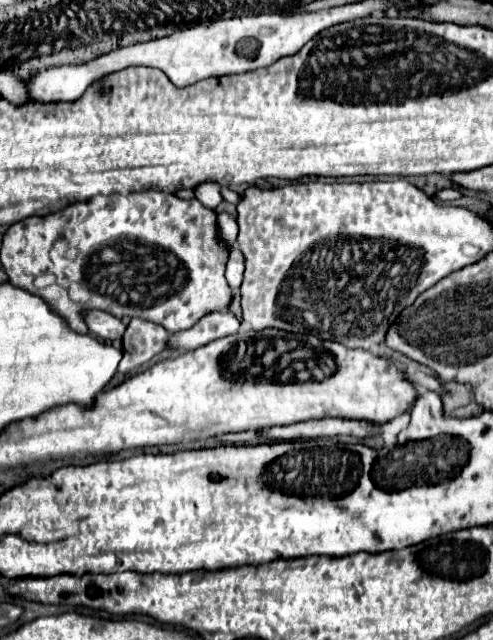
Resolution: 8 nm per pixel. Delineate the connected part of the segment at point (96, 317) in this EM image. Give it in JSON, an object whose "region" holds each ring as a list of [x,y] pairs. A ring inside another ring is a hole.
{"region":[[[101,310],[87,312],[87,324],[89,324],[89,332],[103,340],[119,340],[127,328],[119,318]]]}

